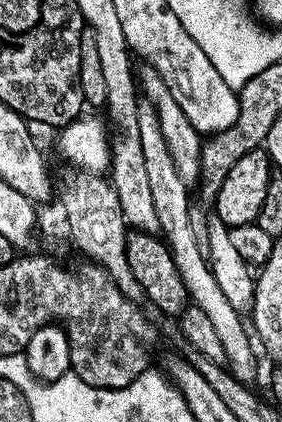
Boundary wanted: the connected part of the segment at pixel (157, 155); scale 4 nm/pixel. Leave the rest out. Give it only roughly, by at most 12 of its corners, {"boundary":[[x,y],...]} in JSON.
{"boundary":[[138,109],[142,161],[159,234],[189,300],[202,309],[227,370],[248,385],[253,340],[226,301],[192,228],[189,186],[156,111]]}

